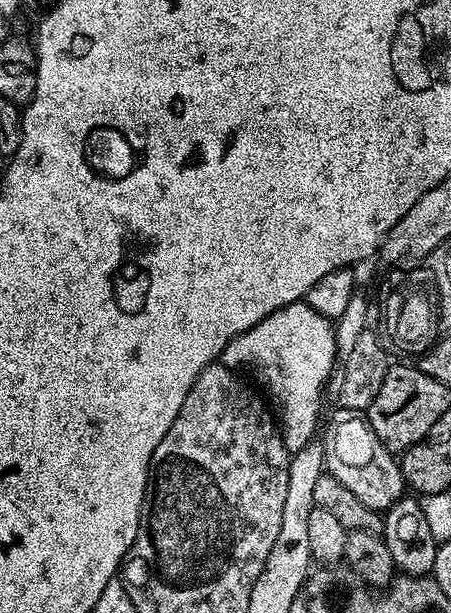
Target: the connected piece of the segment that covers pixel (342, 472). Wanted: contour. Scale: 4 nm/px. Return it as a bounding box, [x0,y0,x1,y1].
[324,407,404,510]

